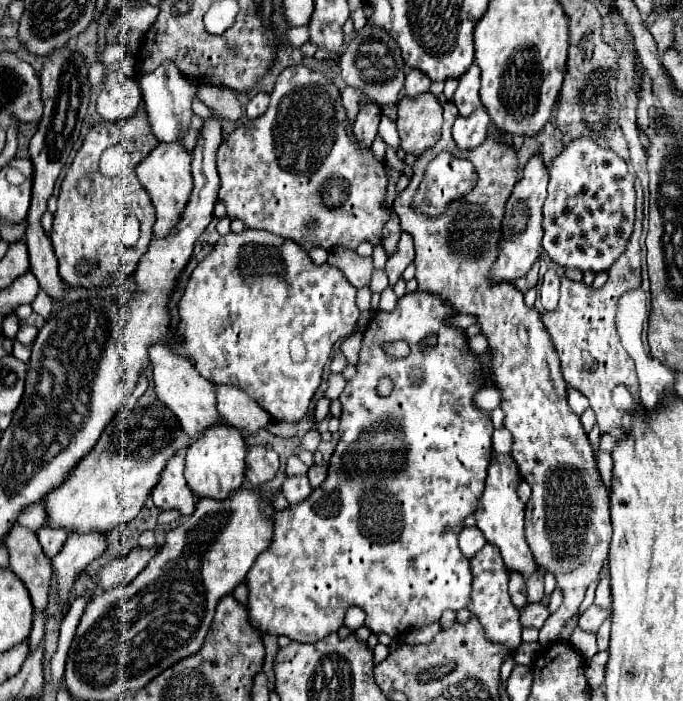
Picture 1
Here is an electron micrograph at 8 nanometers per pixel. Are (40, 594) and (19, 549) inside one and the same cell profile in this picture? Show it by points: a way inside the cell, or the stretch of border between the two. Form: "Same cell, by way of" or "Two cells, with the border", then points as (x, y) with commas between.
Same cell, by way of (22, 571)

